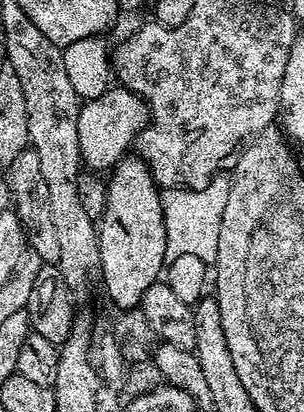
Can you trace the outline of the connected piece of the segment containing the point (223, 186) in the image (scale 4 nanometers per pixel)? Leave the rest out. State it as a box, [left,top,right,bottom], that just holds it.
[162,173,230,264]

